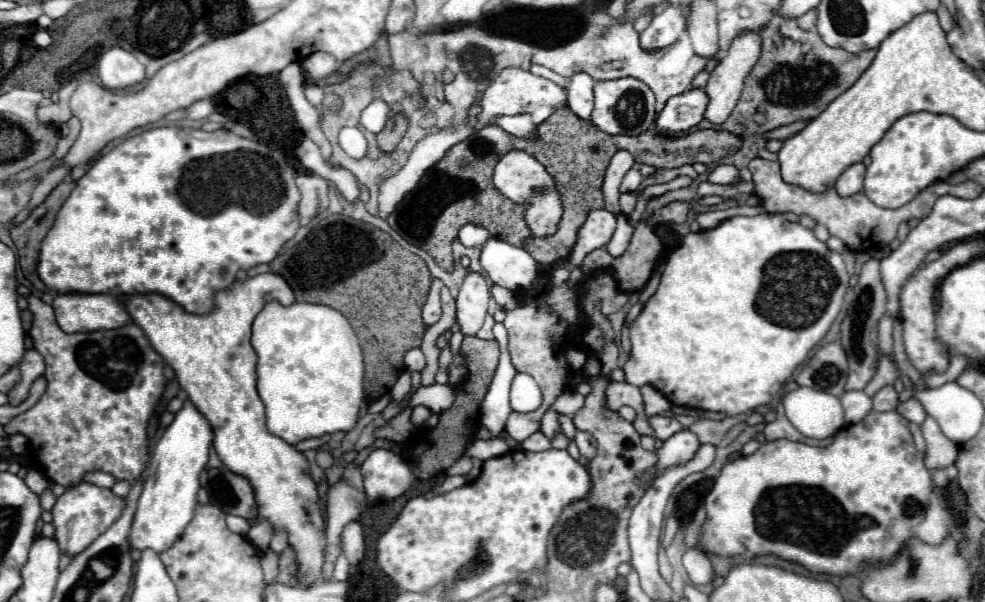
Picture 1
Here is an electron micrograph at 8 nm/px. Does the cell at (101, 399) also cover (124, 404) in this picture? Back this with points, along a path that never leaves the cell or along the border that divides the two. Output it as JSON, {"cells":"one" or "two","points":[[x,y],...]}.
{"cells":"one","points":[[114,397]]}

